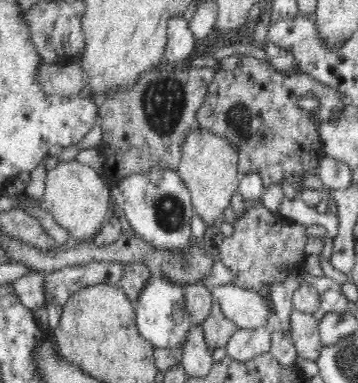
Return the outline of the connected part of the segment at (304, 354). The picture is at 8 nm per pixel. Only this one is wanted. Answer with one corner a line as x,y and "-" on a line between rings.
293,308
290,313
290,339
302,359
316,362
320,349
324,346
319,337
319,321
312,314

